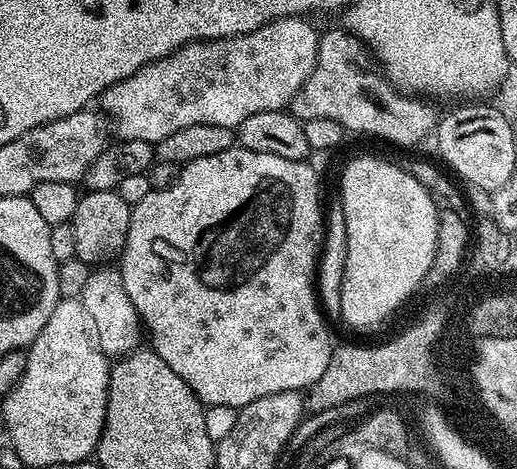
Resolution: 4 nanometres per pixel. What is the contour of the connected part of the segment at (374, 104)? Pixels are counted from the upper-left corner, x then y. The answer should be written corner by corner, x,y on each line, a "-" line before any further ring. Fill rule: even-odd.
346,28
324,32
317,47
315,70
297,91
289,112
302,122
318,117
333,119
341,123
348,134
368,133
395,145
417,144
437,125
437,113
435,117
434,107
427,102
430,100
404,95
381,75
378,68
371,69
371,65
373,61
367,46

